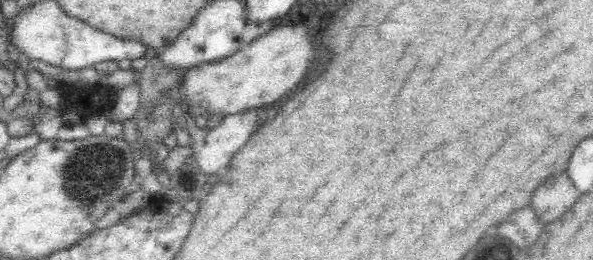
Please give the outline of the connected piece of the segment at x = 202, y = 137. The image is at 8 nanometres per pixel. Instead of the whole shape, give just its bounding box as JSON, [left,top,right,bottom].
[186,109,260,174]

